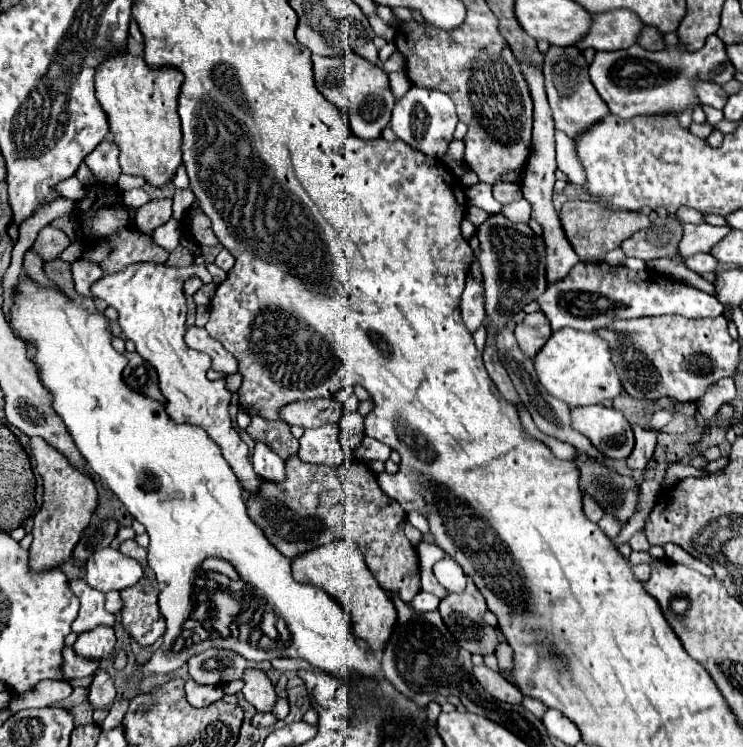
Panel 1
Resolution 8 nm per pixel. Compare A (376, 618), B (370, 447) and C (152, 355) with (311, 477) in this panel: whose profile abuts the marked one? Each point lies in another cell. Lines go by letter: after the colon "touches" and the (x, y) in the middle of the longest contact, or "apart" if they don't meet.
A: touches (359, 549)
B: touches (360, 459)
C: touches (253, 491)

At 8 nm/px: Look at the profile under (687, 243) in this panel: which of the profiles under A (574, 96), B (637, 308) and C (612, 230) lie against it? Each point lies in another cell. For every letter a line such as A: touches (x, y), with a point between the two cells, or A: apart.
A: apart
B: apart
C: apart

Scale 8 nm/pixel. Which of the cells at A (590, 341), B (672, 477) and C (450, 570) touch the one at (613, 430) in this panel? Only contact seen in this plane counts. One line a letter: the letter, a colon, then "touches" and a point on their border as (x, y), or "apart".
A: touches (586, 405)
B: apart
C: apart

